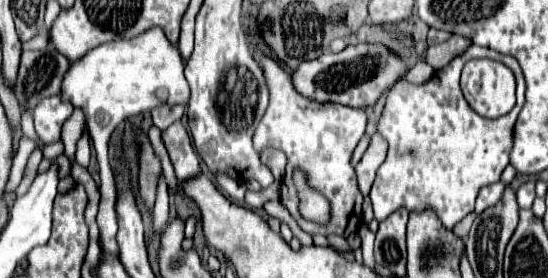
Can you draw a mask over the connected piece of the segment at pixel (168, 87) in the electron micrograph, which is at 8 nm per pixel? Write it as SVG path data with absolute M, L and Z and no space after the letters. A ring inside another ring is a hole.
M151 28L145 34L131 40L117 40L99 44L89 50L81 60L71 62L69 70L63 76L61 98L71 102L75 108L81 108L87 118L87 128L97 150L97 160L101 166L101 204L97 214L99 226L99 244L105 254L117 256L119 246L115 240L117 234L117 216L115 216L115 182L107 158L107 140L111 132L127 118L149 112L161 104L187 104L189 86L183 76L183 58L177 46L167 42L167 36L159 28Z

